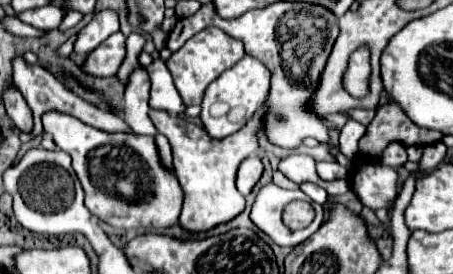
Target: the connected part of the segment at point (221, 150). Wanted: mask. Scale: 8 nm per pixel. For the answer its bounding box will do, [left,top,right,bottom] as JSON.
[149,103,267,231]

